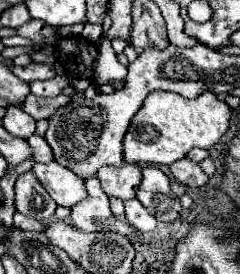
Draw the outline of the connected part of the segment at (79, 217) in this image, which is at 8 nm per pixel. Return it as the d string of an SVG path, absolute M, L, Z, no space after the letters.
M97 177L85 181L89 197L81 203L77 203L71 209L71 223L85 233L95 233L95 231L115 231L119 235L131 237L135 233L135 227L121 221L111 213L109 199L101 191L101 183Z

